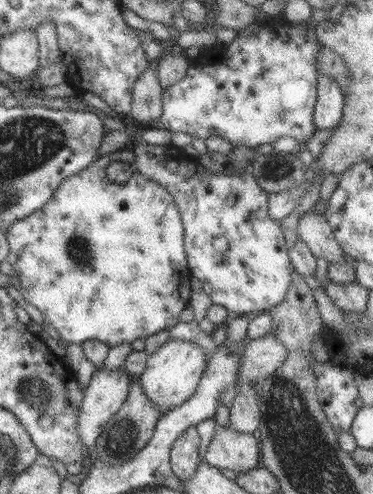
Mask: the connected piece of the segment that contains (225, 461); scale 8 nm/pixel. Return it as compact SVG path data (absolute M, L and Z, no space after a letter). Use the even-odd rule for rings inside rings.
M216 423L215 436L204 460L210 466L232 470L238 476L260 467L259 456L260 442L252 434L237 432L229 423L226 427Z

